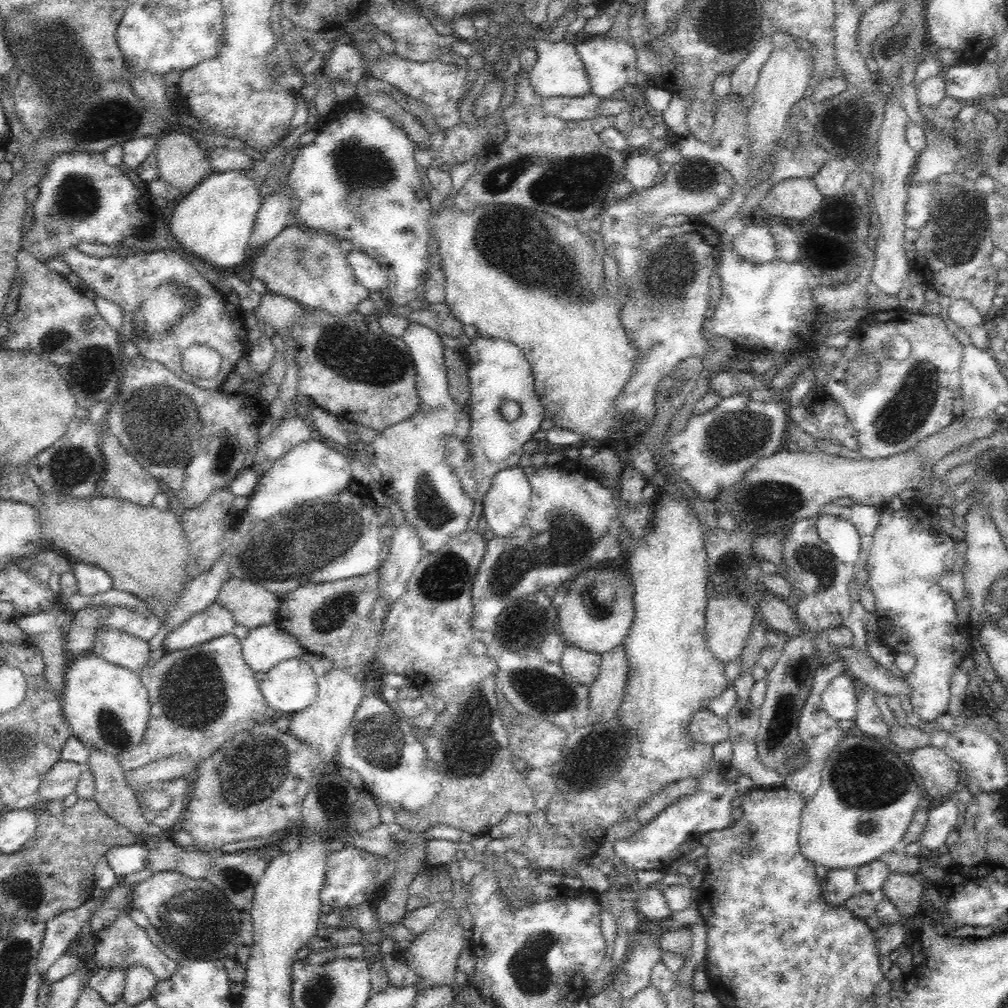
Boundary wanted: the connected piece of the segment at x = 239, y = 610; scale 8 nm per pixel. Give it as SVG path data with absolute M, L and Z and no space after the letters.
M228 578L224 581L215 600L219 606L225 608L232 615L236 625L246 626L250 629L277 623L280 601L281 597L275 592L270 592L267 588L254 584L249 580L240 580L238 578Z

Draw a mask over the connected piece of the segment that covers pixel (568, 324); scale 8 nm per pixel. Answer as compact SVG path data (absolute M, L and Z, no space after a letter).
M500 203L476 207L470 211L462 211L454 205L448 208L448 206L442 204L437 209L432 209L427 219L429 220L431 237L438 243L437 253L442 257L441 268L446 276L445 303L443 306L448 307L452 315L462 325L474 325L478 329L479 336L508 340L522 350L524 356L532 363L534 388L545 407L545 417L554 420L554 425L575 432L578 436L582 436L584 441L607 443L612 437L620 435L621 422L616 415L612 415L612 404L614 404L614 400L617 400L626 381L631 377L636 362L636 349L632 347L632 342L626 336L624 326L620 321L622 304L618 302L618 296L610 295L604 289L603 258L600 260L600 256L594 252L592 244L578 231L578 227L570 226L554 218L551 214L540 210Z

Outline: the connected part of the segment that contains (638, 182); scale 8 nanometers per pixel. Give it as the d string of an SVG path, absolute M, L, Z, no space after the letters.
M641 150L628 158L625 164L626 178L637 191L646 190L656 185L656 175L660 173L659 160L647 151Z

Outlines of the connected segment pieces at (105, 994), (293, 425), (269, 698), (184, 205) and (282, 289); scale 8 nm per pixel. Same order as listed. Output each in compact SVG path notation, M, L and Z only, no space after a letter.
M98 968L96 972L88 973L86 984L94 988L102 1000L111 1005L123 998L126 970L123 968Z
M292 410L280 420L280 425L270 432L268 438L260 440L254 459L268 457L274 460L280 458L290 452L294 446L313 437L315 437L314 428L304 424L300 411Z
M296 657L283 660L268 670L259 687L270 708L291 716L315 701L317 678L310 664Z
M255 170L212 172L204 177L188 194L181 196L179 203L174 208L169 224L174 240L184 250L194 253L198 261L209 266L220 266L220 268L238 266L244 260L256 213L263 201L260 189L255 186L255 173Z
M300 223L288 224L278 236L268 240L254 258L252 277L260 280L269 293L296 300L302 307L322 309L331 316L348 316L356 306L369 298L370 290L358 280L348 265L347 253L329 232L302 230Z

